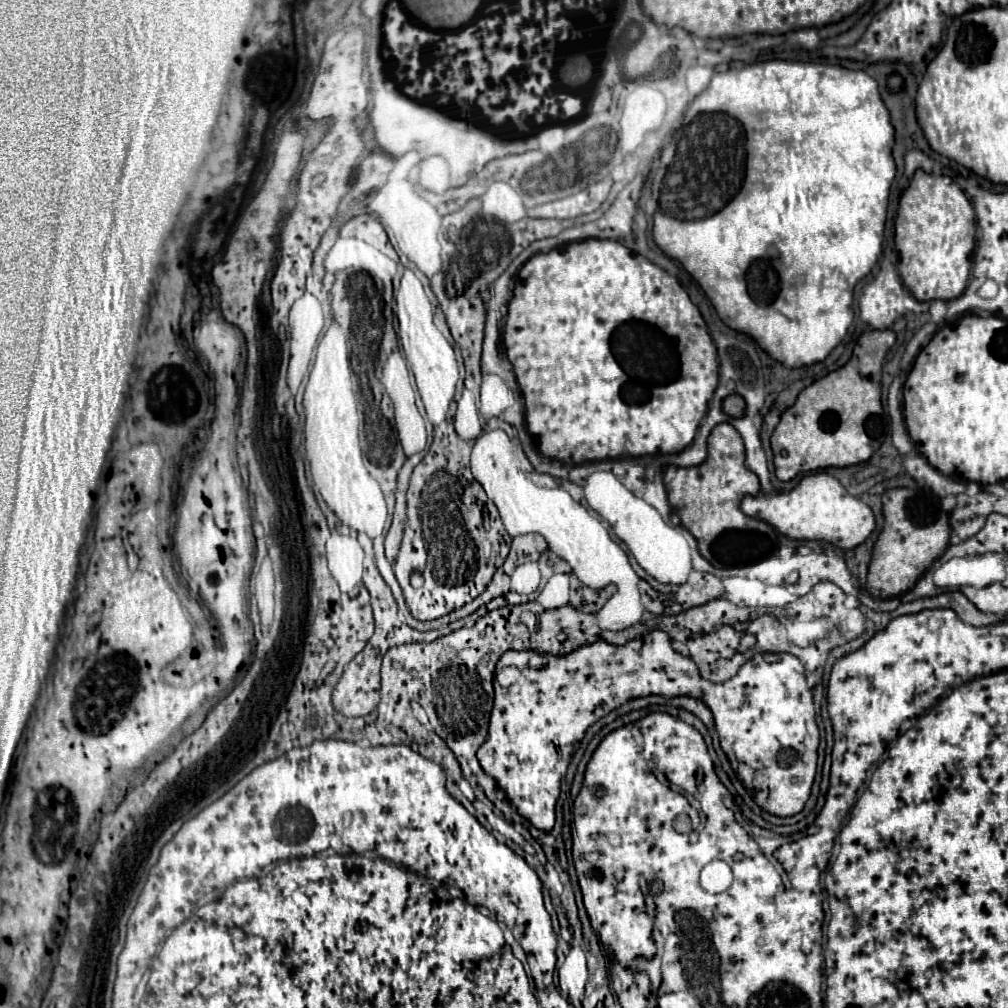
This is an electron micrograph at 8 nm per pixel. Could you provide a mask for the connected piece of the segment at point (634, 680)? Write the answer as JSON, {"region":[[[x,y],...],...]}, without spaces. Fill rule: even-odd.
{"region":[[[651,631],[621,647],[597,641],[593,645],[579,647],[577,651],[563,657],[549,655],[549,665],[543,669],[529,669],[529,655],[531,651],[507,651],[499,659],[497,671],[515,665],[521,669],[521,675],[509,687],[495,685],[495,703],[489,719],[489,739],[481,745],[477,757],[483,771],[491,775],[501,789],[505,789],[517,813],[523,815],[535,829],[551,831],[555,825],[555,803],[561,791],[561,779],[565,777],[569,765],[569,761],[563,761],[561,757],[563,747],[581,741],[585,731],[595,721],[621,707],[629,699],[639,699],[647,695],[687,695],[703,701],[713,713],[721,749],[725,751],[731,767],[737,769],[739,763],[745,763],[755,771],[755,803],[763,811],[777,817],[791,817],[805,807],[817,767],[819,727],[815,721],[813,693],[805,683],[805,667],[791,653],[759,653],[749,659],[733,679],[725,683],[713,683],[703,679],[697,665],[689,657],[683,657],[671,649],[669,635],[663,631]]]}

